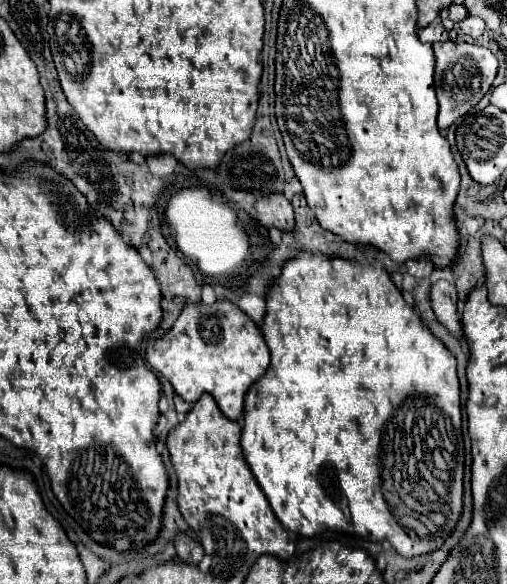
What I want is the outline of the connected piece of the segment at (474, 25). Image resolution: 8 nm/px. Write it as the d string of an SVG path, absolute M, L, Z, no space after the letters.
M468 16L466 20L460 22L460 30L472 38L480 38L484 32L484 20L476 16Z

